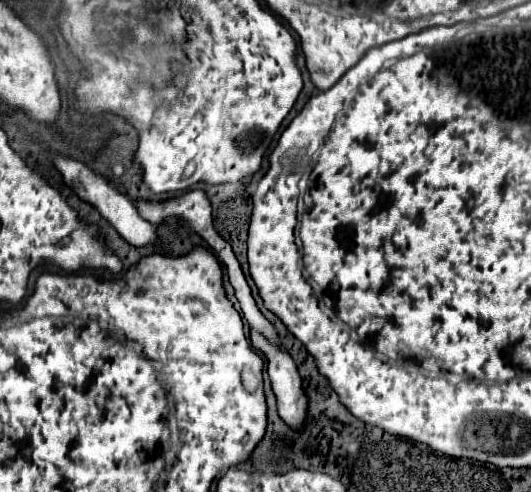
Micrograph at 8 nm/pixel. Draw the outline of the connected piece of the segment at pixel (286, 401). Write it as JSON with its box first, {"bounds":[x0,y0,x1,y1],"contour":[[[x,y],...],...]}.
{"bounds":[251,333,307,431],"contour":[[[251,333],[251,343],[267,357],[267,373],[271,379],[271,389],[277,397],[279,417],[293,431],[301,431],[307,421],[307,395],[291,355],[269,345],[265,337],[259,337],[259,333]]]}

